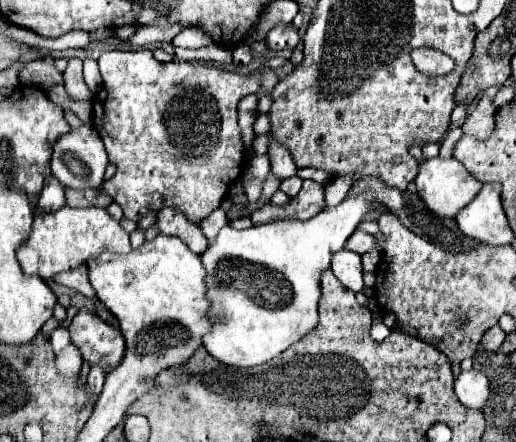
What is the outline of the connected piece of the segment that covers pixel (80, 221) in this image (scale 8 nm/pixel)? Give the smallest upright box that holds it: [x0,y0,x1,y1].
[16,205,130,279]

